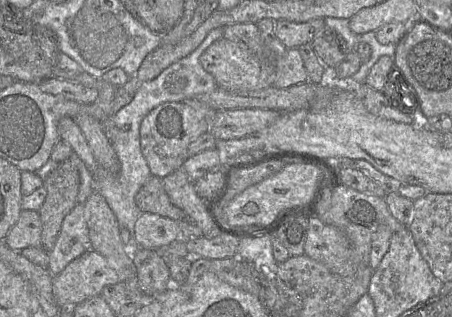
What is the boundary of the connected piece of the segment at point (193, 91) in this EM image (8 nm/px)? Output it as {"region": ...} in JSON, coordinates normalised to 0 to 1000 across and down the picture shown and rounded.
{"region":[[[485,85],[465,98],[420,170],[365,215],[345,246],[319,259],[299,293],[292,319],[243,366],[243,401],[235,404],[235,426],[268,521],[265,546],[259,555],[246,552],[219,524],[206,555],[188,514],[166,483],[155,495],[157,514],[170,530],[177,552],[173,640],[188,640],[208,599],[223,612],[250,666],[263,716],[279,719],[285,729],[288,760],[279,776],[292,804],[308,782],[299,757],[296,719],[301,697],[314,675],[314,666],[301,647],[299,621],[336,555],[312,476],[312,385],[332,350],[358,325],[429,312],[449,297],[467,293],[480,278],[473,243],[447,211],[442,180],[471,132],[493,117],[491,91],[493,85]]]}

